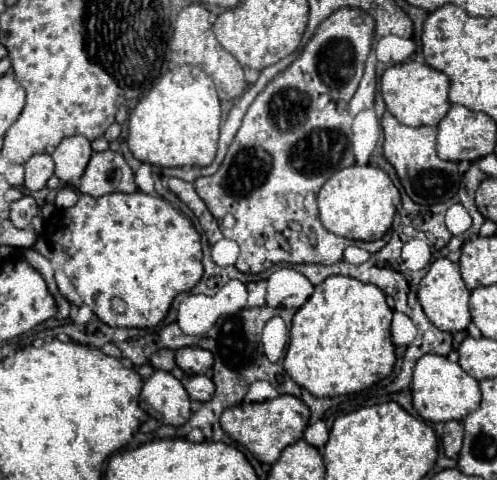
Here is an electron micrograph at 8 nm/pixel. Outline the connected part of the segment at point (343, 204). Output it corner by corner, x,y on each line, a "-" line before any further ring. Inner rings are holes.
355,164
355,166
335,172
323,184
317,196
319,218
323,226
337,236
351,238
351,240
363,240
363,242
379,240
391,228
399,202
401,202
399,190
395,188
387,172
375,166
369,166
369,164
367,166

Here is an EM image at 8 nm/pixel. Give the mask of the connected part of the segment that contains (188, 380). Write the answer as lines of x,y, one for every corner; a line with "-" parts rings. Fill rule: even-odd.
185,374
183,376
183,386
187,388
191,400
199,400
199,402
211,400
211,396
215,392
213,380
205,374

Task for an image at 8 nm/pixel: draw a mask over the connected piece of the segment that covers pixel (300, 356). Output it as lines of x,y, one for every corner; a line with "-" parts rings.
329,276
323,284
315,286
315,292
313,296
307,300
307,304
303,304
297,314
293,316
293,326
291,326
291,332
289,332
289,348
287,348
287,354
283,358
283,368
285,372
299,384
303,386
305,390
309,390
313,396
317,398
323,398
323,396
341,396
341,394
353,394
353,392
361,392
365,388
371,388
374,384
377,384
380,380
387,378
395,366
395,344
391,340
391,318
393,318
393,310
387,306
385,302
385,294
375,286
375,284
363,284
351,276

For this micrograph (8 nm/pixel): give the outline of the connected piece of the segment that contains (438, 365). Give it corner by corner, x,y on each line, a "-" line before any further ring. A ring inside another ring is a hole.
425,354
415,364
411,394
413,394
415,412
427,422
463,420
481,404
479,382
467,372
463,372
463,368
457,362
451,362
445,356
437,356
437,354

